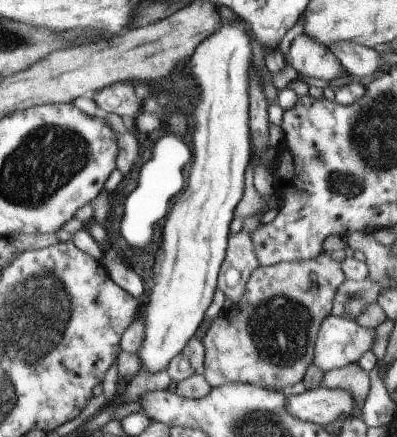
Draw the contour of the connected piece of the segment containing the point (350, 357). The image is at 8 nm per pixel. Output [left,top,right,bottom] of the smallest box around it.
[311,314,374,372]

